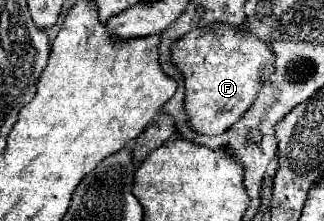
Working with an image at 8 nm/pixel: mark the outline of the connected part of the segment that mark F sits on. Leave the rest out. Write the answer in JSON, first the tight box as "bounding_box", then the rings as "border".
{"bounding_box":[170,23,274,135],"border":[[[224,23],[196,27],[180,37],[172,45],[170,61],[184,75],[188,125],[202,135],[220,135],[230,129],[254,101],[266,77],[274,71],[274,55],[264,41],[248,37],[240,29],[232,29]]]}

